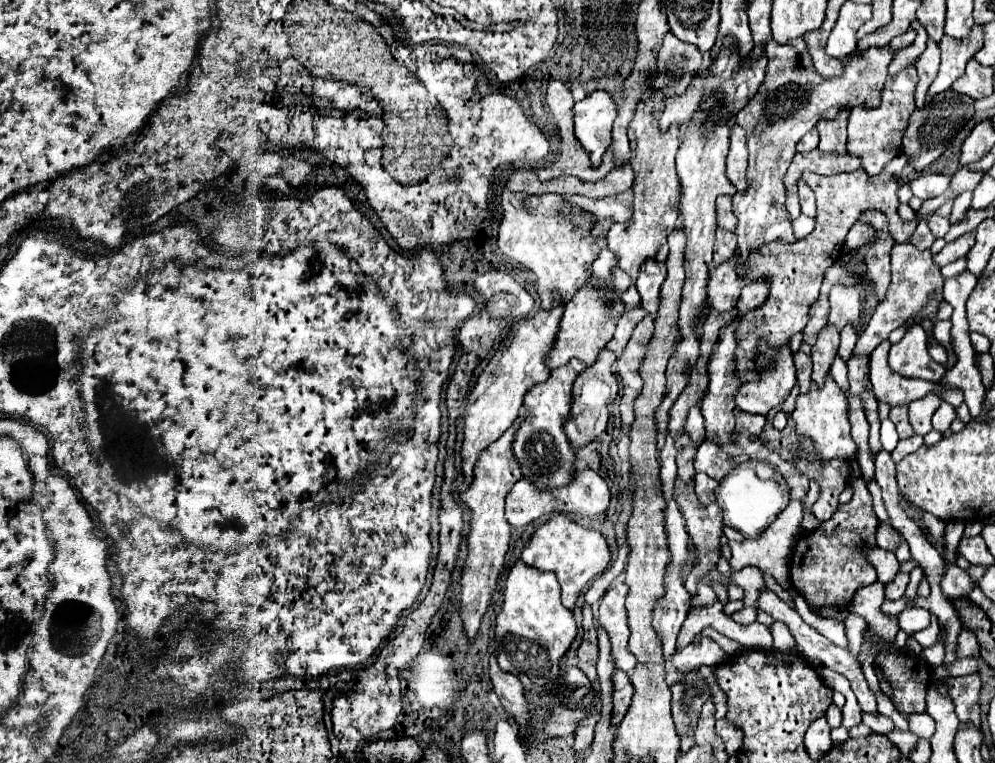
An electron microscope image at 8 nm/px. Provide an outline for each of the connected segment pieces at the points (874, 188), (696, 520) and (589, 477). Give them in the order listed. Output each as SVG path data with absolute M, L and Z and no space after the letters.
M899 154L893 158L881 174L877 176L867 176L865 170L857 170L851 174L837 174L837 176L819 176L813 172L805 172L803 180L809 184L809 188L817 196L817 220L813 232L797 240L795 244L783 244L780 242L771 242L765 244L751 252L750 256L743 264L743 268L755 282L767 282L769 284L769 296L767 300L753 308L747 310L741 320L737 322L737 350L735 350L735 378L741 382L750 382L758 380L759 375L749 368L751 358L755 354L757 340L761 336L771 342L771 346L781 346L789 344L789 336L795 332L801 332L807 324L807 314L809 306L817 300L819 288L823 282L825 270L837 262L841 244L845 242L845 236L849 228L855 224L859 214L867 208L879 208L889 214L889 232L895 242L909 242L911 234L915 232L917 220L905 222L897 214L899 198L897 198L897 188L899 188L899 176L901 170L905 168L905 154Z
M679 484L677 488L677 500L683 512L683 518L687 522L687 532L695 546L695 564L685 580L685 588L689 594L695 594L695 586L705 574L705 570L713 568L719 560L719 536L723 534L723 516L721 508L717 504L703 506L693 488Z
M575 468L573 480L569 484L553 488L553 490L539 490L533 484L533 480L521 478L513 486L513 490L507 494L505 518L511 526L523 528L529 522L533 522L545 514L551 514L551 512L571 512L571 514L579 514L579 516L595 516L595 514L601 514L603 510L607 510L607 504L609 504L609 488L607 488L605 480L591 468Z

